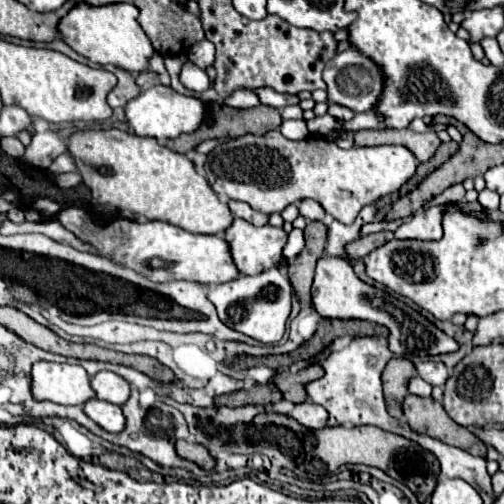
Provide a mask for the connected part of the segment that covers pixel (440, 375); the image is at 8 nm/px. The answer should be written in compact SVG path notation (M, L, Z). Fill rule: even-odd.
M425 360L425 362L419 362L415 364L417 368L417 374L429 382L431 386L443 386L445 380L449 378L449 372L447 372L447 366L443 362L433 362L433 360Z

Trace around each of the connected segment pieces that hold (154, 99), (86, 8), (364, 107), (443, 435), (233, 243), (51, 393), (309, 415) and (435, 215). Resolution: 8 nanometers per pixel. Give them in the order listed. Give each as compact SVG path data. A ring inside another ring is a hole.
M155 84L149 90L143 90L137 98L129 100L125 106L125 116L129 126L137 136L151 136L157 140L177 138L179 134L195 132L205 120L205 104L195 96L183 96L171 86Z
M77 2L57 24L57 32L65 44L77 54L97 64L115 64L127 72L147 70L147 60L155 52L143 28L137 22L139 10L133 4L117 2L105 6L93 6L89 2Z
M349 48L341 54L335 54L325 70L323 70L323 80L327 84L327 100L335 102L339 106L351 108L353 112L367 112L373 102L377 100L377 94L381 92L381 70L377 70L377 66L373 66L373 62L369 62L369 58L361 58L361 54L357 54L357 50Z
M407 394L403 402L403 414L413 432L431 436L449 446L457 446L473 456L485 456L487 446L477 440L465 426L453 422L445 408L433 398L421 398L415 394Z
M235 218L225 230L225 242L229 244L231 258L241 274L259 274L281 262L281 250L287 242L287 234L283 228L257 228Z
M35 362L31 366L31 394L33 400L39 402L55 402L55 404L85 404L89 398L93 398L93 390L89 386L87 372L77 364L57 364L57 362Z
M299 402L295 404L295 408L291 410L289 414L291 418L295 418L299 424L303 424L305 428L311 428L311 430L317 430L317 428L323 428L327 422L327 414L325 414L325 408L313 404L313 402Z
M445 204L421 210L421 212L413 214L411 220L403 222L395 230L395 238L401 238L401 240L405 240L405 238L439 240L443 236L443 226L441 226L443 214L445 214Z

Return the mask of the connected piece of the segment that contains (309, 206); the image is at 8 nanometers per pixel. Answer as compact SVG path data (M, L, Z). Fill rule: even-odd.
M301 200L301 202L297 204L297 208L299 208L299 214L301 214L303 218L309 218L309 220L327 220L327 214L325 214L325 210L321 208L319 202Z

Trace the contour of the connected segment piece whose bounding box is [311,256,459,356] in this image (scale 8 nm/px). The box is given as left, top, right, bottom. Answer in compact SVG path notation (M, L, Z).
M333 256L319 258L313 288L311 288L311 304L313 310L323 318L359 318L359 320L369 320L387 326L391 332L389 350L397 356L427 356L427 354L435 356L459 348L459 344L453 338L437 330L417 310L409 308L405 302L393 298L391 294L361 282L355 276L351 264L343 258L333 258Z

